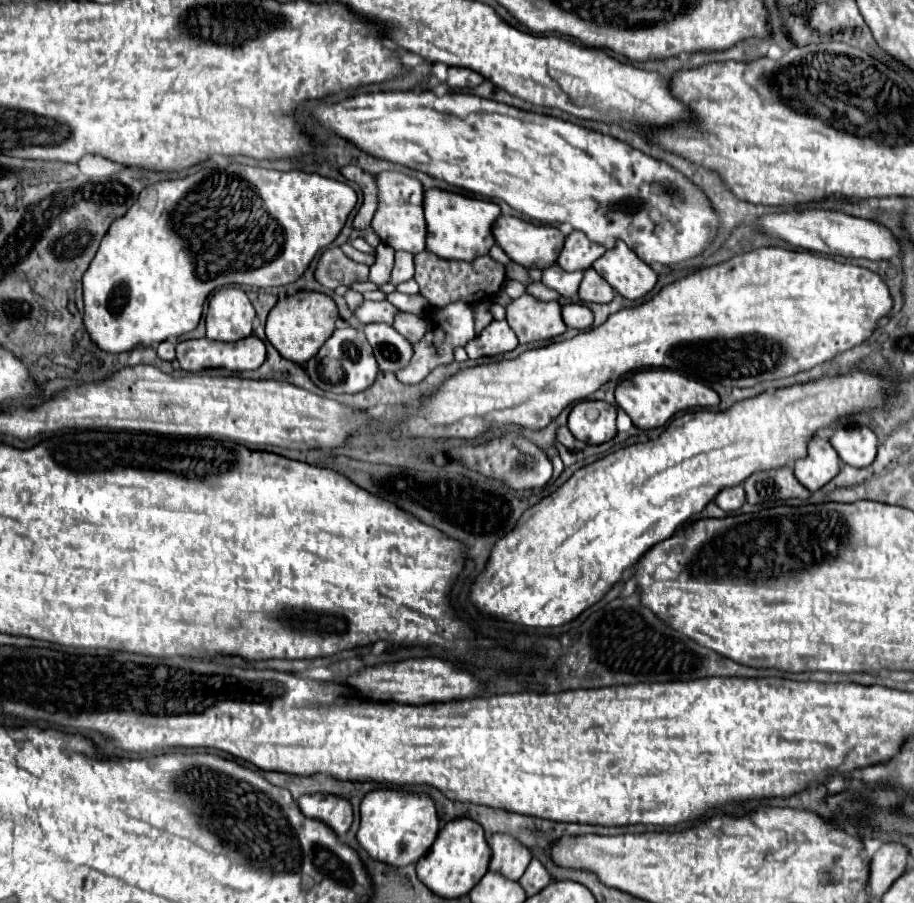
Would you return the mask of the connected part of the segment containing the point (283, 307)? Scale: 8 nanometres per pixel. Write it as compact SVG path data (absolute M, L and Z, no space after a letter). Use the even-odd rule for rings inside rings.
M300 290L294 296L278 300L278 304L270 310L266 322L266 338L280 352L282 358L296 364L304 364L330 338L330 332L334 332L336 318L338 318L338 308L330 296L320 292Z

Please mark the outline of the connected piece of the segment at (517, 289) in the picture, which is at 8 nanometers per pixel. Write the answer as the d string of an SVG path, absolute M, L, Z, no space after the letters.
M506 280L504 292L506 292L510 298L520 298L520 296L526 292L526 286L520 284L518 280Z

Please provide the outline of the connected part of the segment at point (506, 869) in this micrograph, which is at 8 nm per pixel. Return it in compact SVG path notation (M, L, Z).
M490 834L488 844L492 848L490 870L500 872L510 880L520 880L532 860L530 850L510 834Z

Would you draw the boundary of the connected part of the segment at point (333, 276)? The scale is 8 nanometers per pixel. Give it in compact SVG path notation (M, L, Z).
M330 248L320 256L314 276L322 286L334 290L340 284L350 286L354 282L366 282L368 270L368 266L346 258L340 248Z

